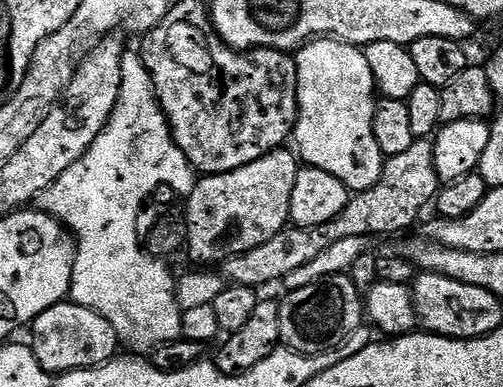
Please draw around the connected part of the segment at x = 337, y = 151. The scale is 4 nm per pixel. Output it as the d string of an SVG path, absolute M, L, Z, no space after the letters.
M322 37L305 44L296 52L295 58L295 140L300 158L310 167L318 167L331 173L331 177L339 177L350 192L371 189L381 179L386 156L381 154L379 141L375 141L373 122L378 96L364 50L341 39Z

